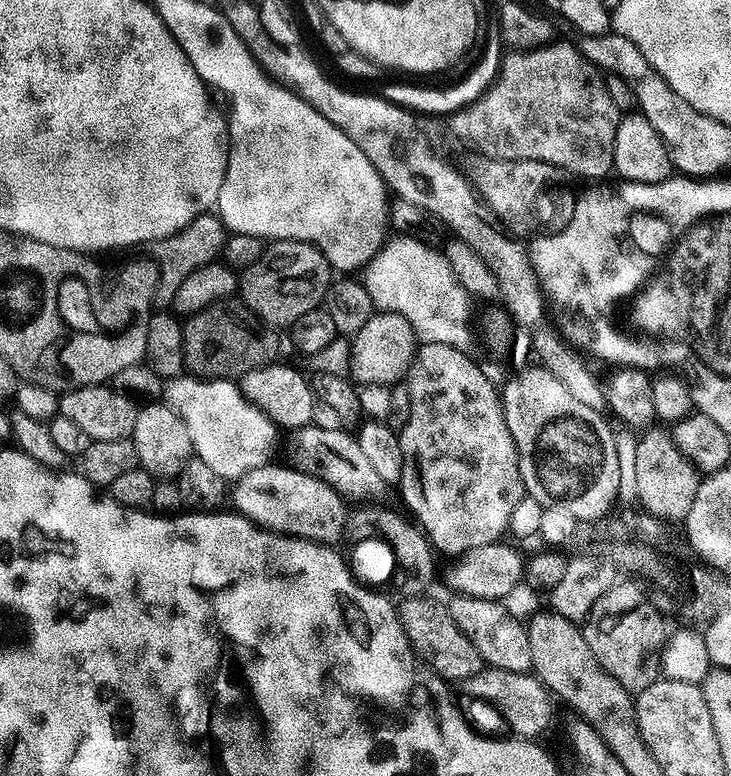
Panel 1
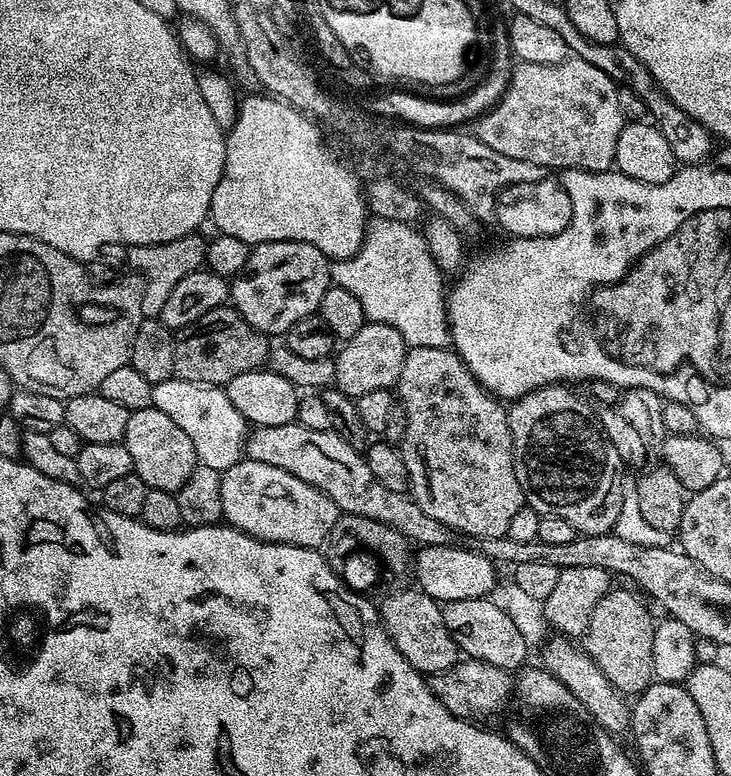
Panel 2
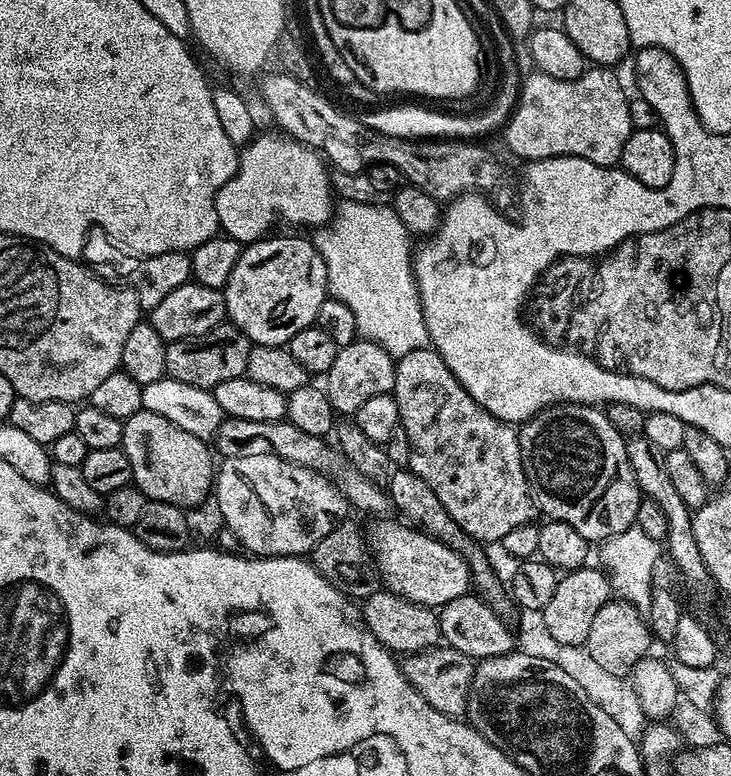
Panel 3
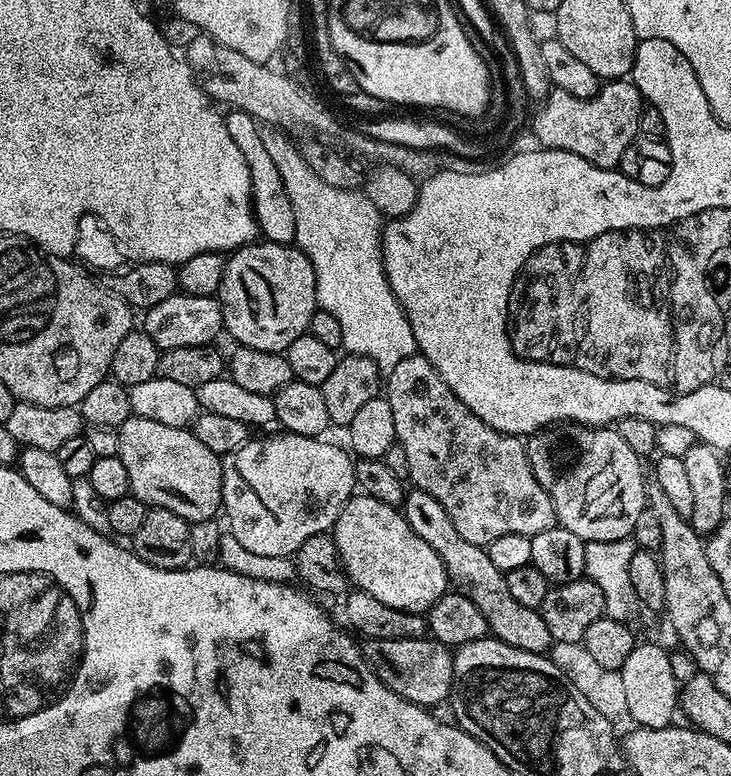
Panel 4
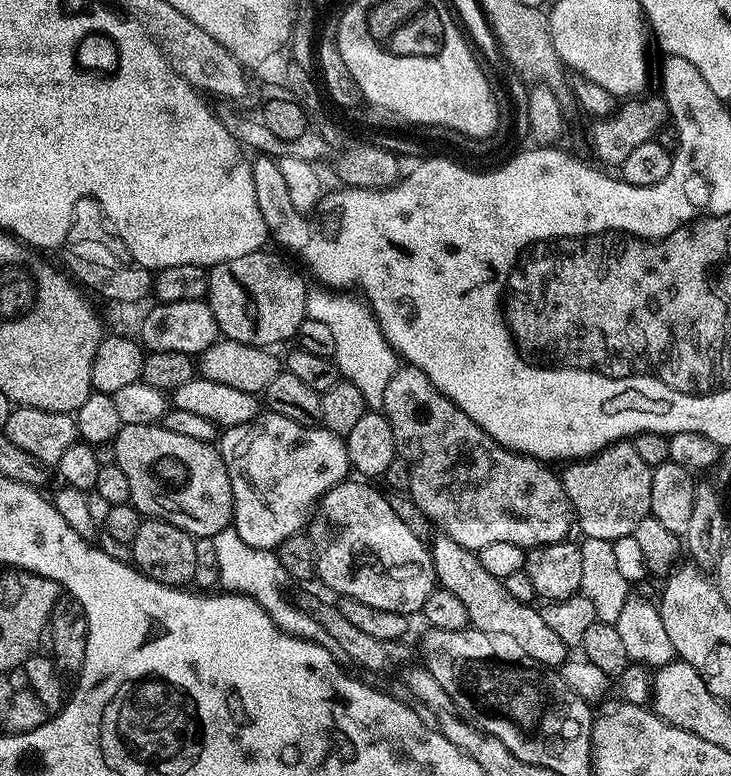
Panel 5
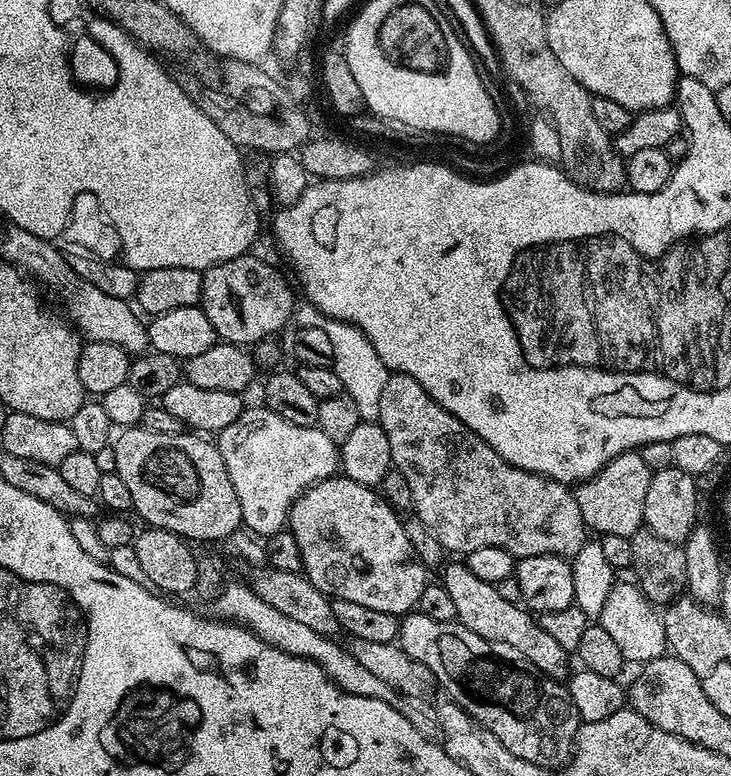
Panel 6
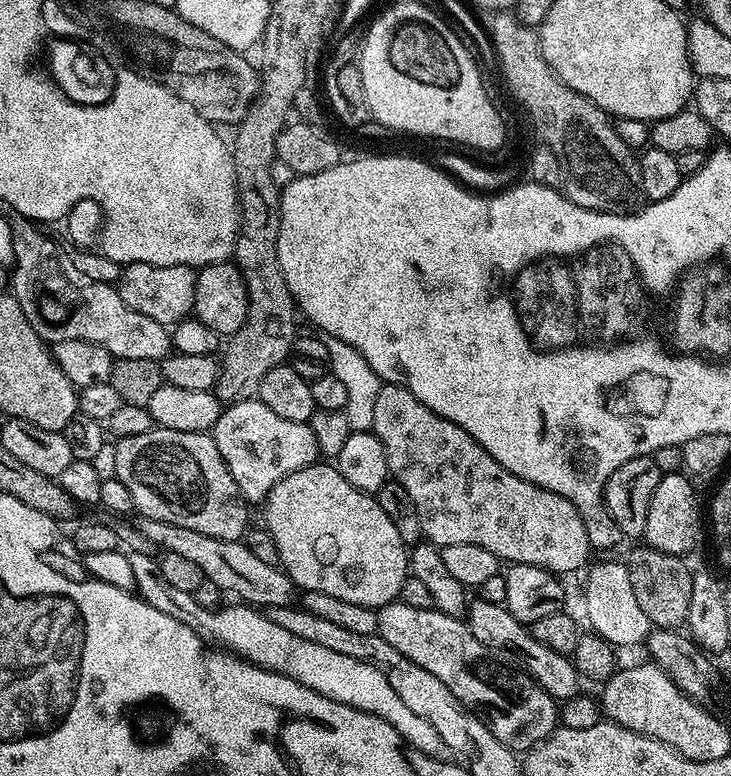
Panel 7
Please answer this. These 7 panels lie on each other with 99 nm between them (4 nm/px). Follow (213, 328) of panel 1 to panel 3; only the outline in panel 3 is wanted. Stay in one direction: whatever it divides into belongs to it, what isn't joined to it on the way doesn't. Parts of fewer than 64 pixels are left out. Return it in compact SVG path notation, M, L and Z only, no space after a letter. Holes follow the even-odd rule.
M231 322L220 324L201 336L189 340L173 340L166 350L165 377L178 382L186 382L186 386L214 389L218 382L226 382L229 378L238 378L246 373L246 358L250 358L253 348L251 340L242 334Z

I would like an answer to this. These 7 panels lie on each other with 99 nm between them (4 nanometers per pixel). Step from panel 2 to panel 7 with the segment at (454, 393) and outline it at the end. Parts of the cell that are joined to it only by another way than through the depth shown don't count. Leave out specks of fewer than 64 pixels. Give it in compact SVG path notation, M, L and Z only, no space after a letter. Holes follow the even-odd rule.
M381 383L374 405L372 433L386 450L389 477L410 494L422 522L422 533L431 543L445 548L470 542L470 546L482 546L509 565L529 564L557 574L576 572L584 563L589 563L586 526L569 500L518 478L518 474L510 474L510 470L470 438L462 426L434 414L434 410L418 402L410 390L397 384Z

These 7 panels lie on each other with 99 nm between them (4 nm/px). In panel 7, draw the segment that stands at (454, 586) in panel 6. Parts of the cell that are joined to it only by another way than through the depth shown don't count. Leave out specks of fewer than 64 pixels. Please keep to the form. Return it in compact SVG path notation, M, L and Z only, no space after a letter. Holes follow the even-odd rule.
M473 599L468 605L466 623L474 638L482 642L482 646L499 650L518 662L555 701L565 702L581 691L582 677L572 657L558 654L558 650L550 650L550 646L542 646L542 642L532 636L531 627L518 622L518 618L514 618L514 614L510 614L510 610L504 605Z

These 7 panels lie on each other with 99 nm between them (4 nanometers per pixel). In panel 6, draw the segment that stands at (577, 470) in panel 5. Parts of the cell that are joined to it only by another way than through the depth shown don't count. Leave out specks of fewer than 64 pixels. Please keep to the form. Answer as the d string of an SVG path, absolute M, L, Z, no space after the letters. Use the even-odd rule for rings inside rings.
M639 451L623 452L614 458L598 474L575 485L574 495L578 510L584 519L585 529L592 528L604 536L626 536L631 538L644 523L646 492L650 487L652 472L642 462Z

